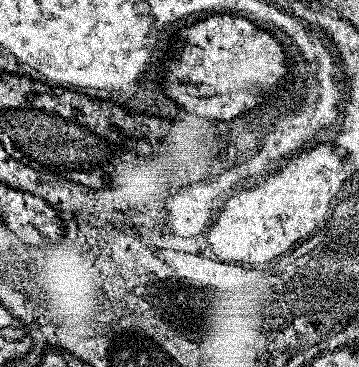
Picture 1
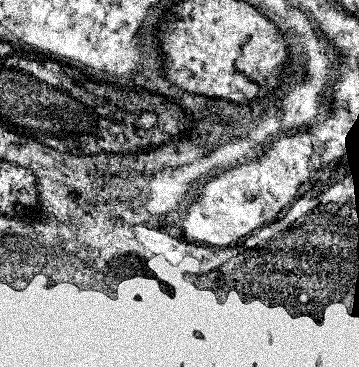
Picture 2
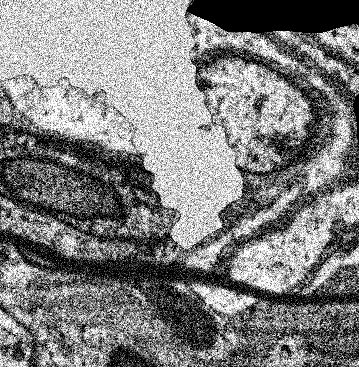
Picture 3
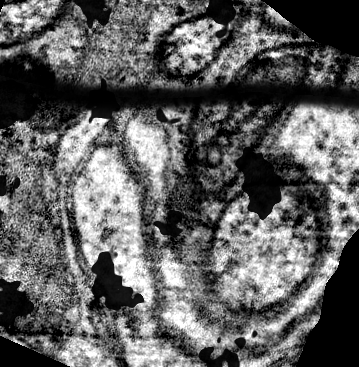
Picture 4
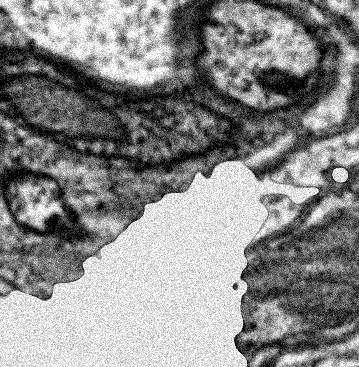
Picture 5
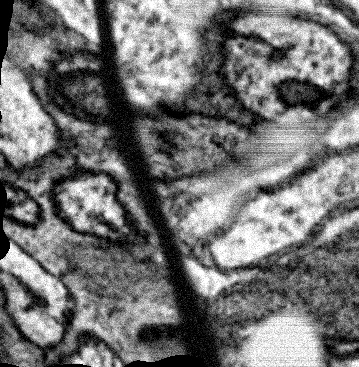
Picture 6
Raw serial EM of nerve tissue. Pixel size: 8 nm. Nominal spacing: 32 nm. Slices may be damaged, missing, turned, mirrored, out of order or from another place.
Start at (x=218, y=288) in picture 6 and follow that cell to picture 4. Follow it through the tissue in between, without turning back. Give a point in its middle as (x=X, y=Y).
(x=70, y=150)

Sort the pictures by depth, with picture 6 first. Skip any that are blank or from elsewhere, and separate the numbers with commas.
6, 5, 3, 2, 4, 1

